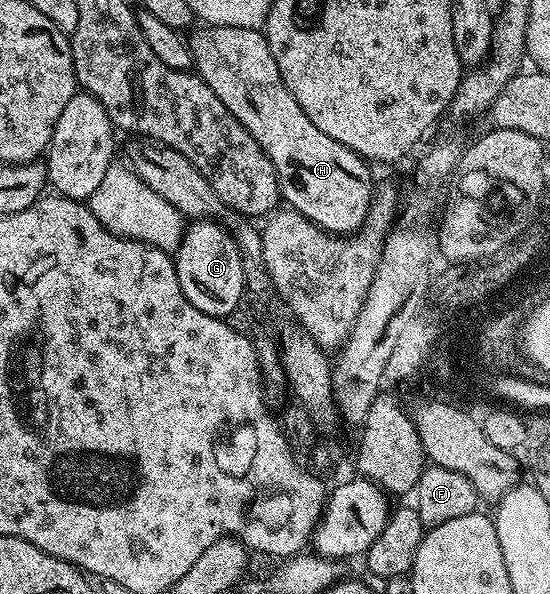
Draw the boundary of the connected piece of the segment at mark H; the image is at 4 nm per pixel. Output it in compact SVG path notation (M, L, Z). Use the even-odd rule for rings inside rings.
M201 24L197 27L199 27L198 30L193 35L190 33L187 38L193 57L192 69L198 78L205 81L207 88L211 88L211 92L215 92L215 96L219 96L219 100L223 100L223 108L227 108L227 112L231 112L231 116L235 116L235 120L239 120L239 124L243 124L243 128L247 128L247 132L251 132L251 136L257 141L259 148L269 157L277 173L277 183L281 189L284 205L288 209L299 211L303 217L314 222L320 230L326 230L328 234L348 236L360 230L369 211L369 201L372 200L375 193L375 181L373 182L373 174L369 171L372 169L367 165L365 159L357 155L351 148L339 144L339 140L331 140L331 136L319 132L319 128L315 128L315 124L311 124L311 116L307 116L307 112L303 112L303 108L299 108L299 100L295 100L295 96L291 96L287 84L283 84L283 76L279 76L279 64L275 64L275 56L271 56L271 48L267 44L264 33L251 28L231 28L230 26L210 26L208 24Z

